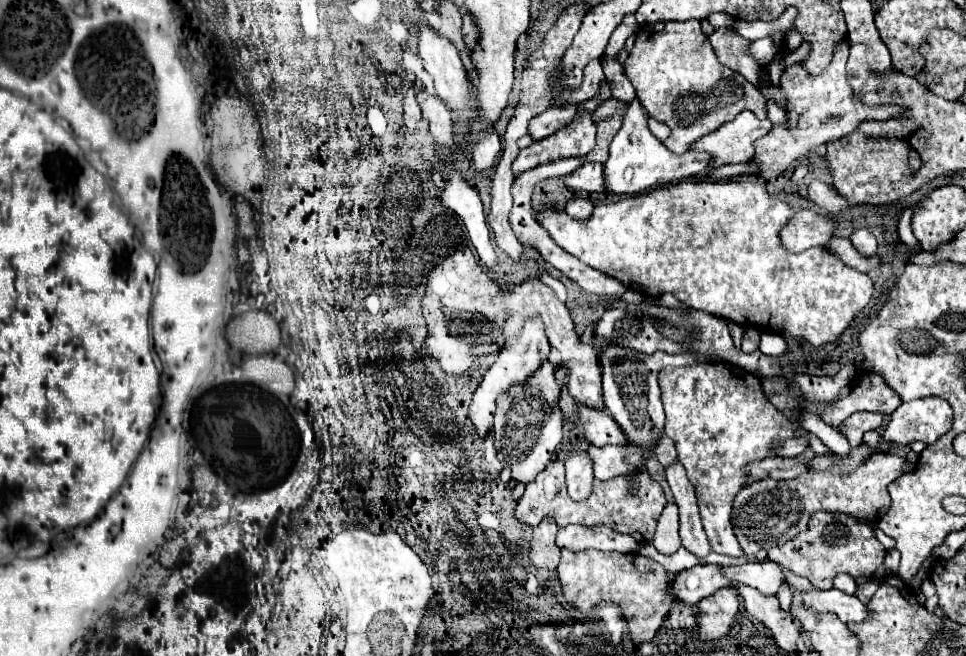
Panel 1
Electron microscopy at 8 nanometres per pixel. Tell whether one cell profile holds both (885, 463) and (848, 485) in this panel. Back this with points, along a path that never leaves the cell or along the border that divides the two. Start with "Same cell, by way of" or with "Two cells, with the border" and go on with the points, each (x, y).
Same cell, by way of (866, 471)

